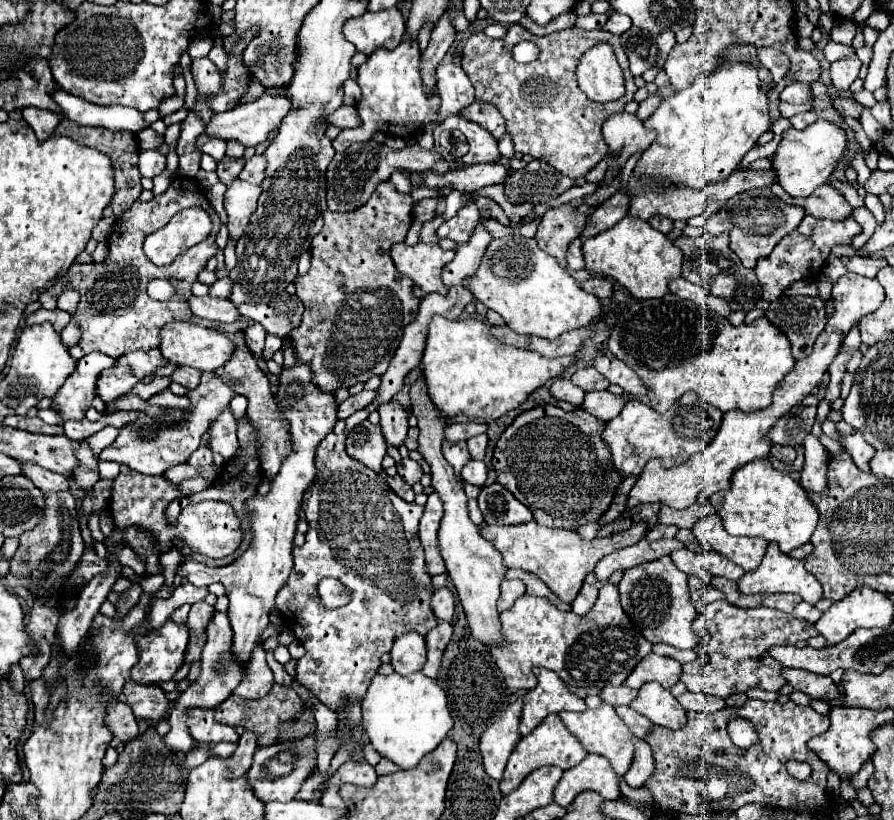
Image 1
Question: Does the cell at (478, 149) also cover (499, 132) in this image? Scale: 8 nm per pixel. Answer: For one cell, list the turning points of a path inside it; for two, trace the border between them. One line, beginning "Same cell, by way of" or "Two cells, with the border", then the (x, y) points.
Two cells, with the border (460, 114), (465, 117), (465, 120), (480, 124), (481, 128), (484, 128), (498, 141)

